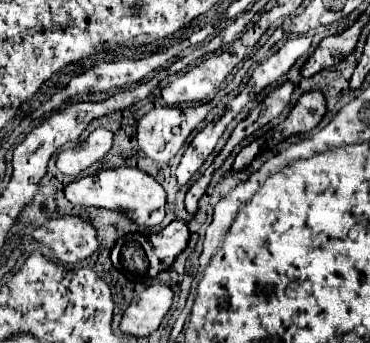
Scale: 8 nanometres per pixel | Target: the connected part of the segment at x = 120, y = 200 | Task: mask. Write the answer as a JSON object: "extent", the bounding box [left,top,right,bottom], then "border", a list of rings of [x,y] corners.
{"extent":[65,166,165,226],"border":[[[121,166],[113,170],[99,170],[95,176],[77,178],[65,186],[65,198],[77,206],[93,206],[93,208],[107,208],[127,214],[133,222],[141,226],[157,226],[165,218],[165,190],[163,186],[151,178],[149,174],[141,172],[139,168]]]}

